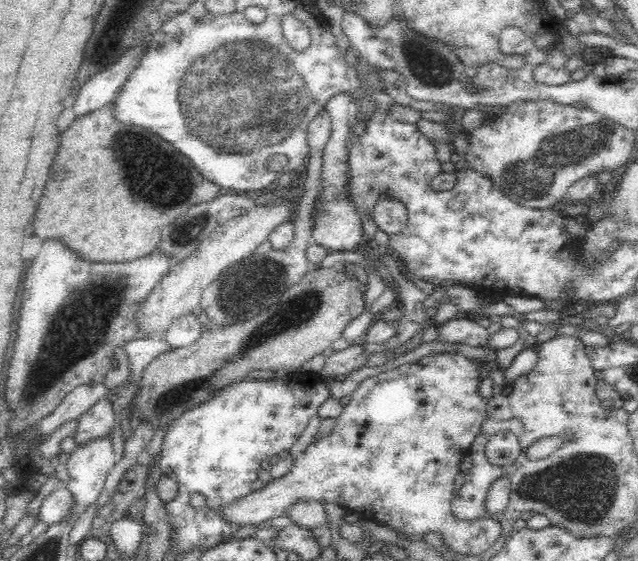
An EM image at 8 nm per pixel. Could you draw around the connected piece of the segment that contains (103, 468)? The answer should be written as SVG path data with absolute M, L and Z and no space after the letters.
M112 430L96 438L78 443L67 459L68 481L63 484L78 501L77 516L98 500L104 490L108 472L117 462L112 446Z

